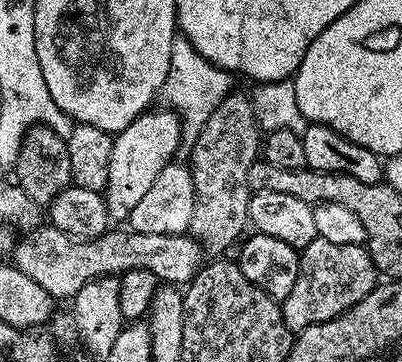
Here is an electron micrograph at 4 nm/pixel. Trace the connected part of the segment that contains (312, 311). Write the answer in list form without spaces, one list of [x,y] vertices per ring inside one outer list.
[[[316,236],[300,253],[298,279],[282,302],[286,327],[295,335],[314,323],[326,323],[354,307],[358,299],[366,299],[377,284],[378,270],[364,245],[330,243]]]

